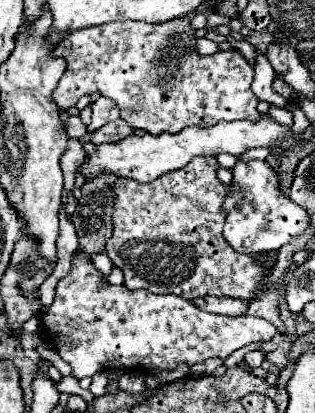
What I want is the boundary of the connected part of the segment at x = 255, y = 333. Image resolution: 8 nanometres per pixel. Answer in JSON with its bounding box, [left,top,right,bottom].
[40,250,276,378]

